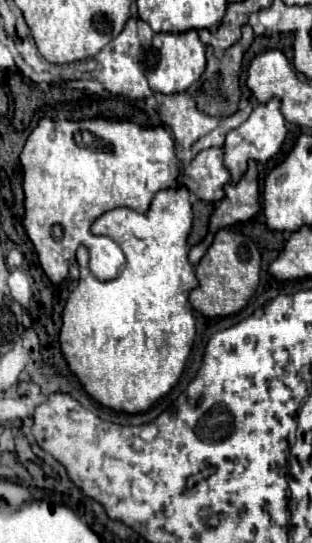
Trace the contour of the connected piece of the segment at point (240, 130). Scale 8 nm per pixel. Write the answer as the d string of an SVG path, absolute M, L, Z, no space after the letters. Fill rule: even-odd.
M272 98L268 104L256 106L252 110L250 118L242 126L228 132L226 142L224 142L224 166L228 168L228 172L232 176L232 182L238 182L242 178L242 174L246 172L246 162L248 160L266 162L268 158L272 158L280 150L286 134L288 134L288 130L286 130L284 116L280 112L280 100Z

